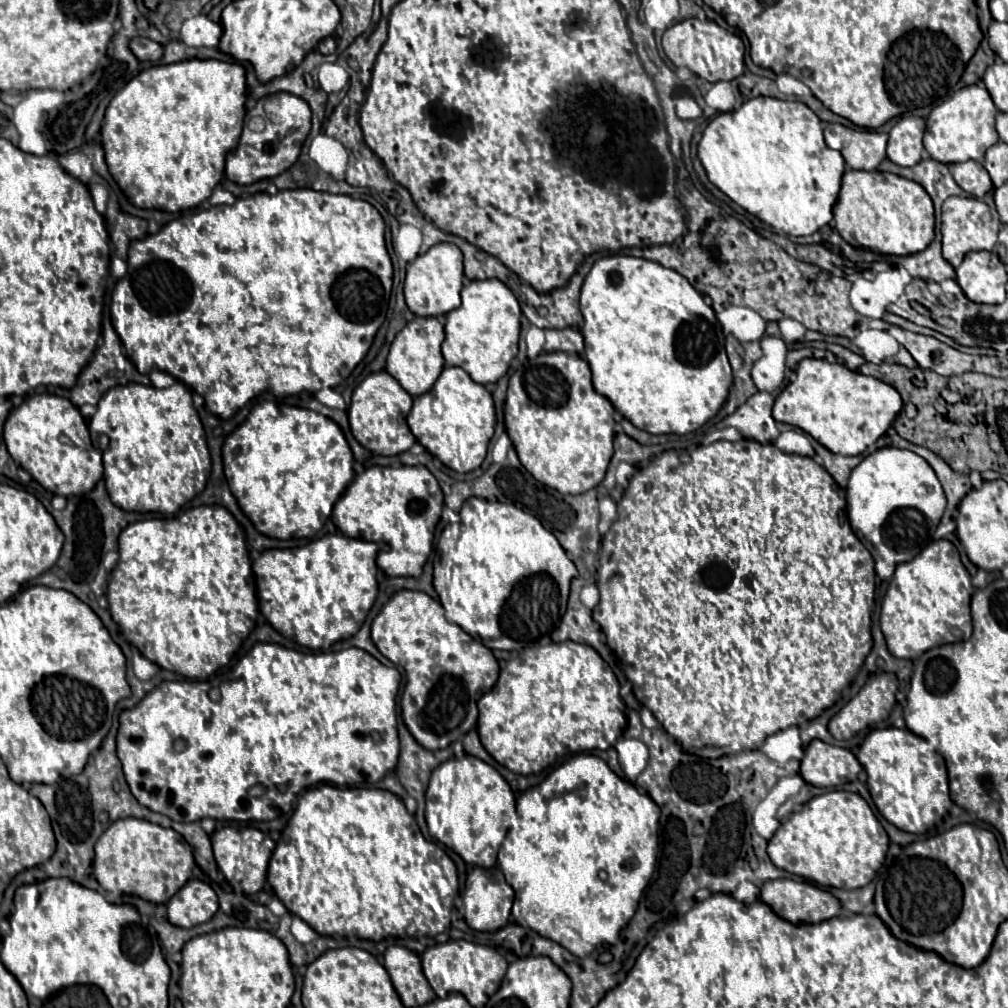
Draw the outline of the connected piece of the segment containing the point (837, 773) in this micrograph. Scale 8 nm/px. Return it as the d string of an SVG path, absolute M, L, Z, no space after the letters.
M814 739L804 753L800 775L814 787L836 787L854 781L860 769L862 765L848 749Z

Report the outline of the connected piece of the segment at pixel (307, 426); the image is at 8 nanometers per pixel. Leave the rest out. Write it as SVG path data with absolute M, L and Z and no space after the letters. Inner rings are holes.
M274 397L258 403L248 419L225 438L222 459L224 475L238 505L260 533L274 539L304 539L316 535L330 517L338 495L342 495L354 477L354 457L342 429L316 411L284 405Z

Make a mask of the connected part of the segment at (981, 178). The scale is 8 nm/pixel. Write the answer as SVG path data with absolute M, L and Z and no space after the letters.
M966 161L952 167L952 175L956 183L970 195L982 199L988 191L994 189L988 171L978 161Z

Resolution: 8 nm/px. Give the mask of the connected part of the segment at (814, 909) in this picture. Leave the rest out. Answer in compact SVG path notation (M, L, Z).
M774 879L764 883L760 899L770 903L782 919L790 919L790 923L820 923L842 911L842 903L830 891L796 879Z

